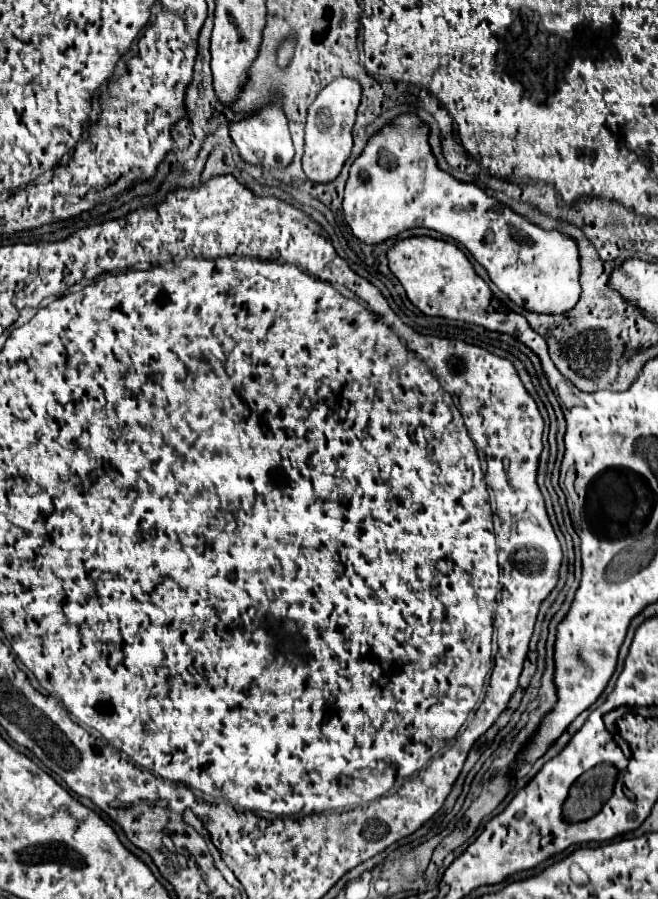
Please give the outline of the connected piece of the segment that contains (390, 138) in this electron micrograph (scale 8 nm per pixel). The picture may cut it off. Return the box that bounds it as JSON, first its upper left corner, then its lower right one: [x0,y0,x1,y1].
[344,115,580,313]

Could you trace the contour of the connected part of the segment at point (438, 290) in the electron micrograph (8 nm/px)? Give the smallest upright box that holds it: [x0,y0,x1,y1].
[388,237,564,388]

